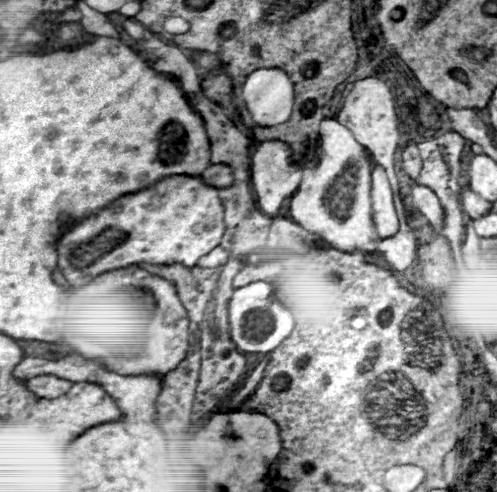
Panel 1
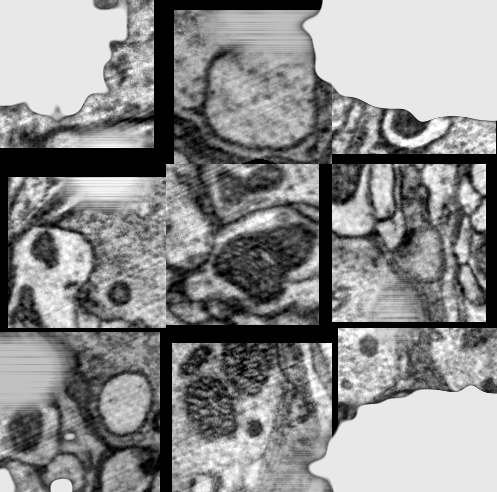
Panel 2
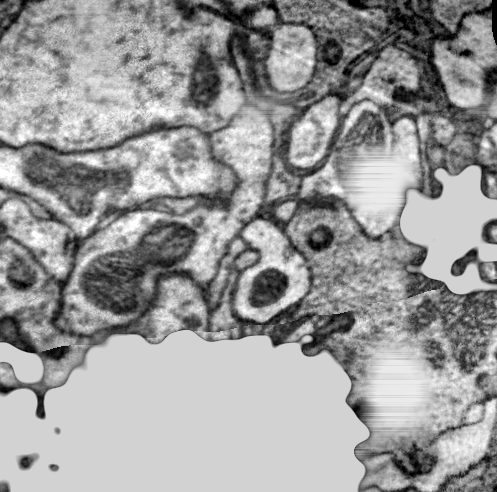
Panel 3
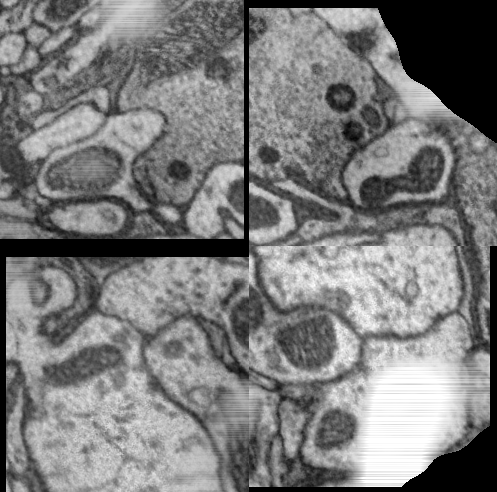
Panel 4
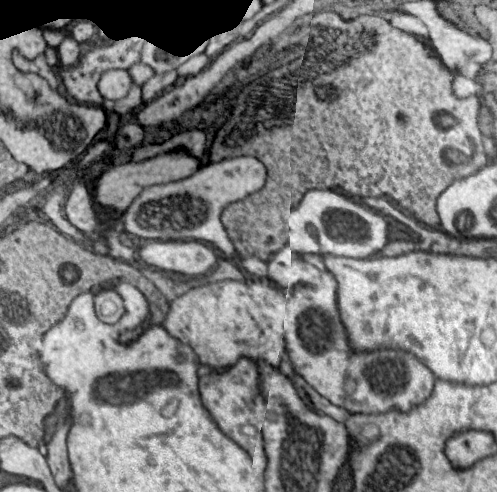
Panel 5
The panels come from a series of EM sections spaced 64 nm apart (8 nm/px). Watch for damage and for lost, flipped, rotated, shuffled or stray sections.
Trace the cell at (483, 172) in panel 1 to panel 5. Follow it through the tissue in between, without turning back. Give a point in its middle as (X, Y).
(115, 84)

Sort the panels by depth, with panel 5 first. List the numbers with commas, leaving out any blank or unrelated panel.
5, 4, 3, 2, 1

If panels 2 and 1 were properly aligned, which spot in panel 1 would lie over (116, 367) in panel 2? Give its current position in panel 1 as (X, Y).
(252, 62)

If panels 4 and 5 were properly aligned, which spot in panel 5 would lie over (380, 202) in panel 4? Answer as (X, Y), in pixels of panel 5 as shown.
(468, 230)

